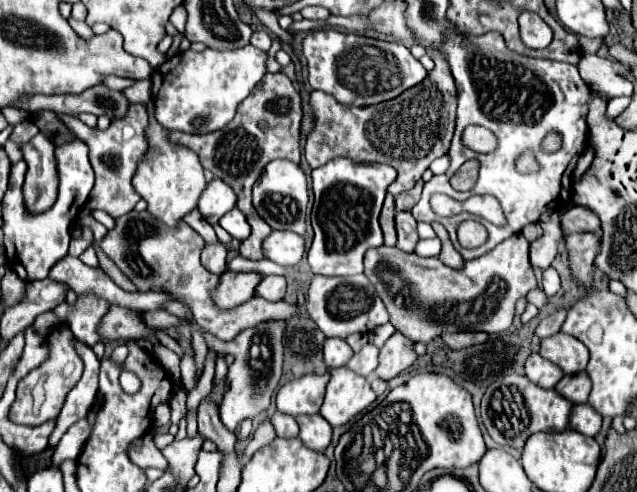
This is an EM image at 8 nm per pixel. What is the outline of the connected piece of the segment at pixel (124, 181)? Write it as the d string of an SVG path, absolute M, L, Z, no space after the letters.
M131 104L129 112L121 120L113 120L107 130L93 130L87 128L83 122L79 122L75 116L65 118L67 126L89 146L89 160L95 170L95 186L89 194L87 206L91 210L105 210L113 218L119 218L135 208L135 204L141 200L141 196L131 186L131 178L137 170L139 158L145 154L145 128L147 128L147 112L143 104Z

